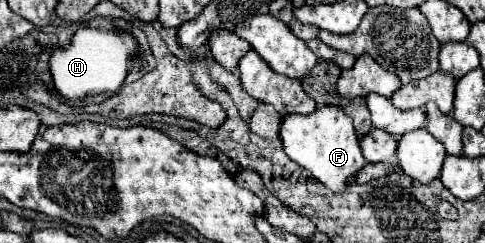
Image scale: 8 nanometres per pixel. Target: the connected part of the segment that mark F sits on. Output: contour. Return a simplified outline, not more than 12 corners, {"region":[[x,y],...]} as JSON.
{"region":[[343,110],[283,118],[287,156],[333,192],[365,166]]}

